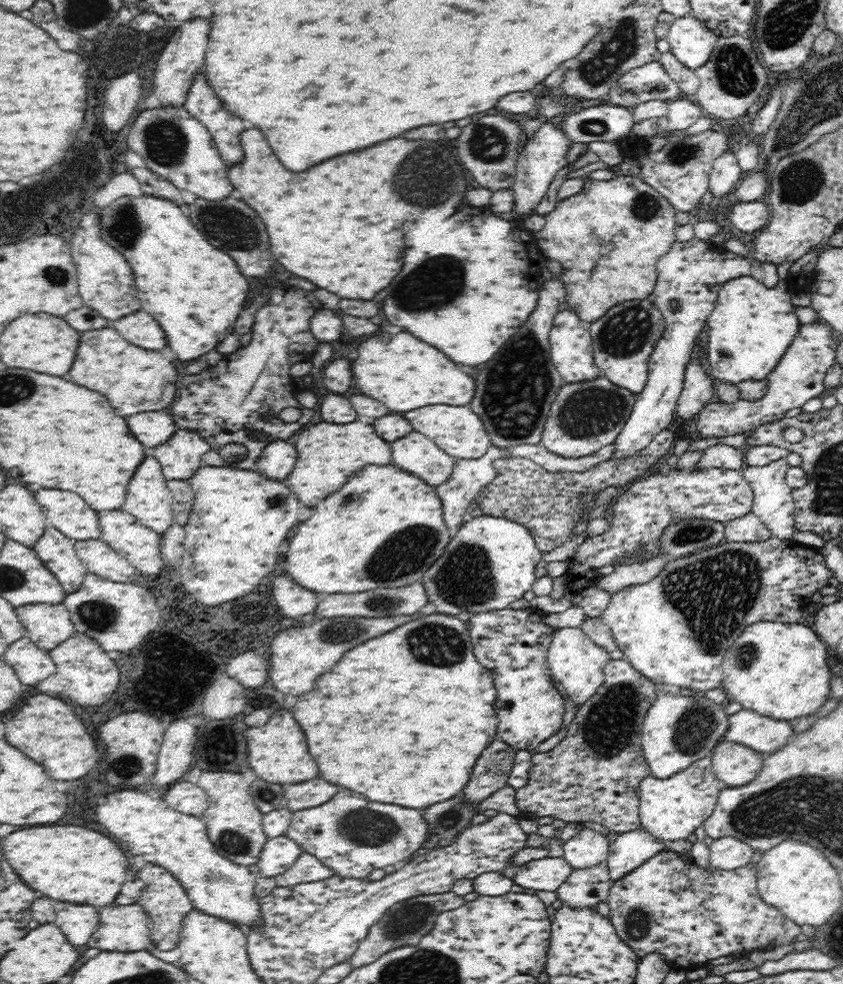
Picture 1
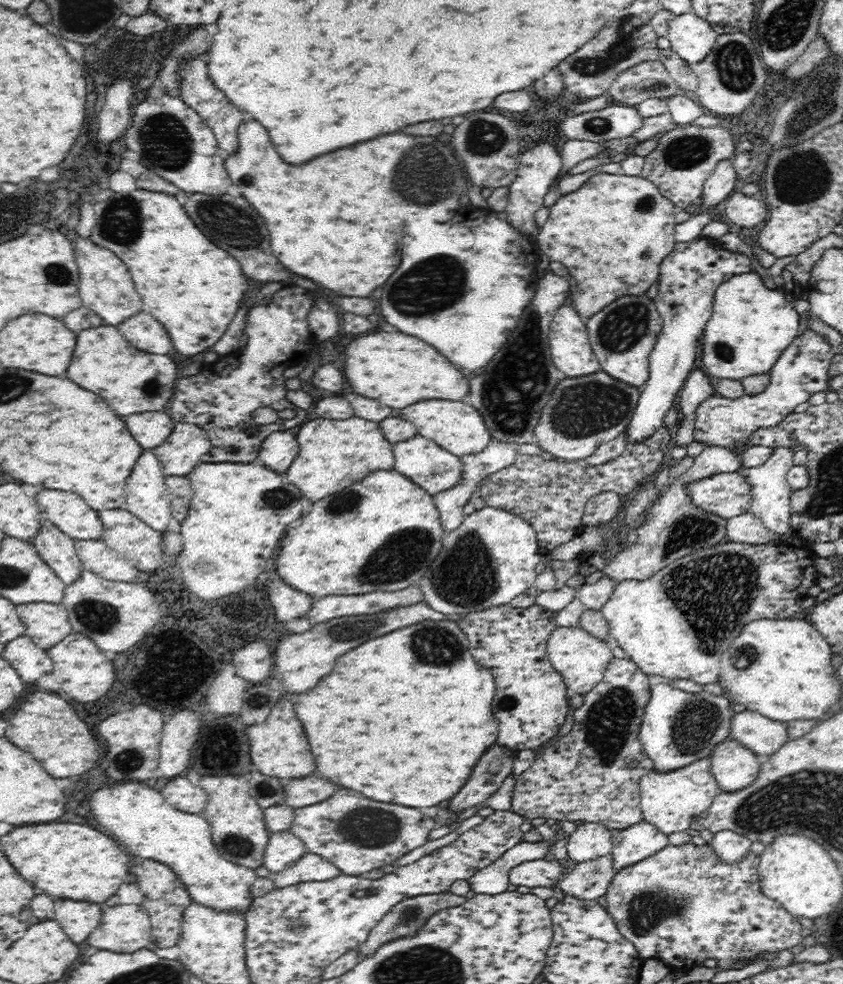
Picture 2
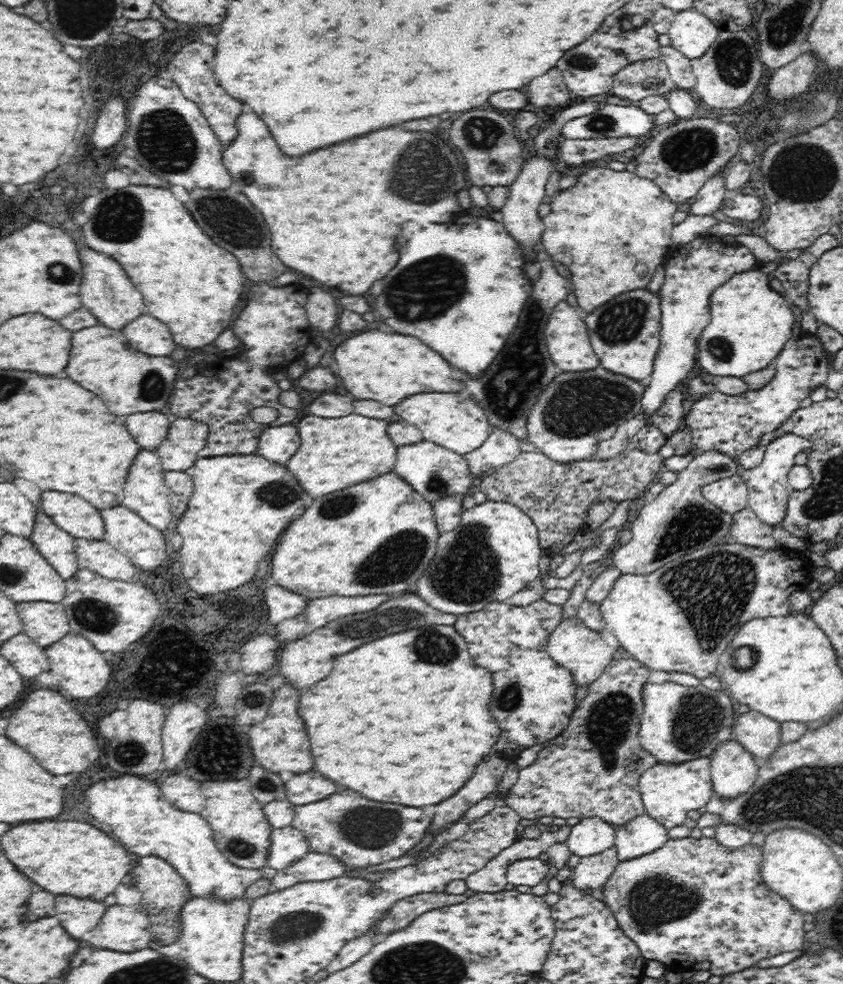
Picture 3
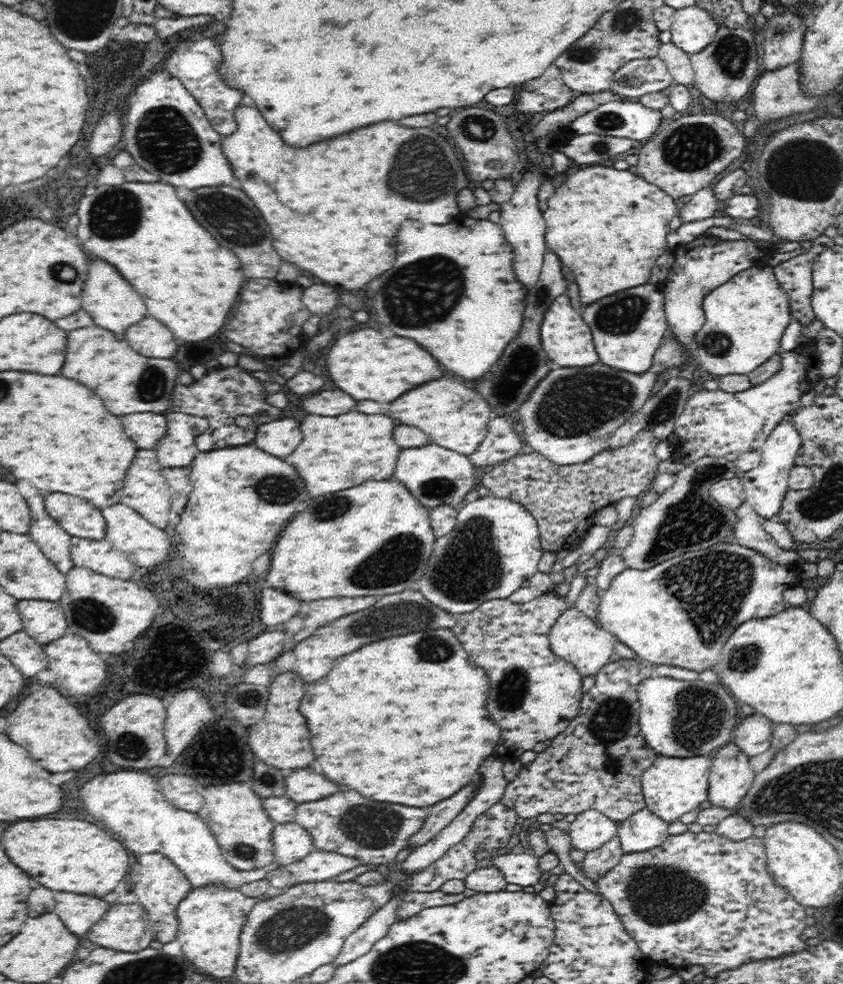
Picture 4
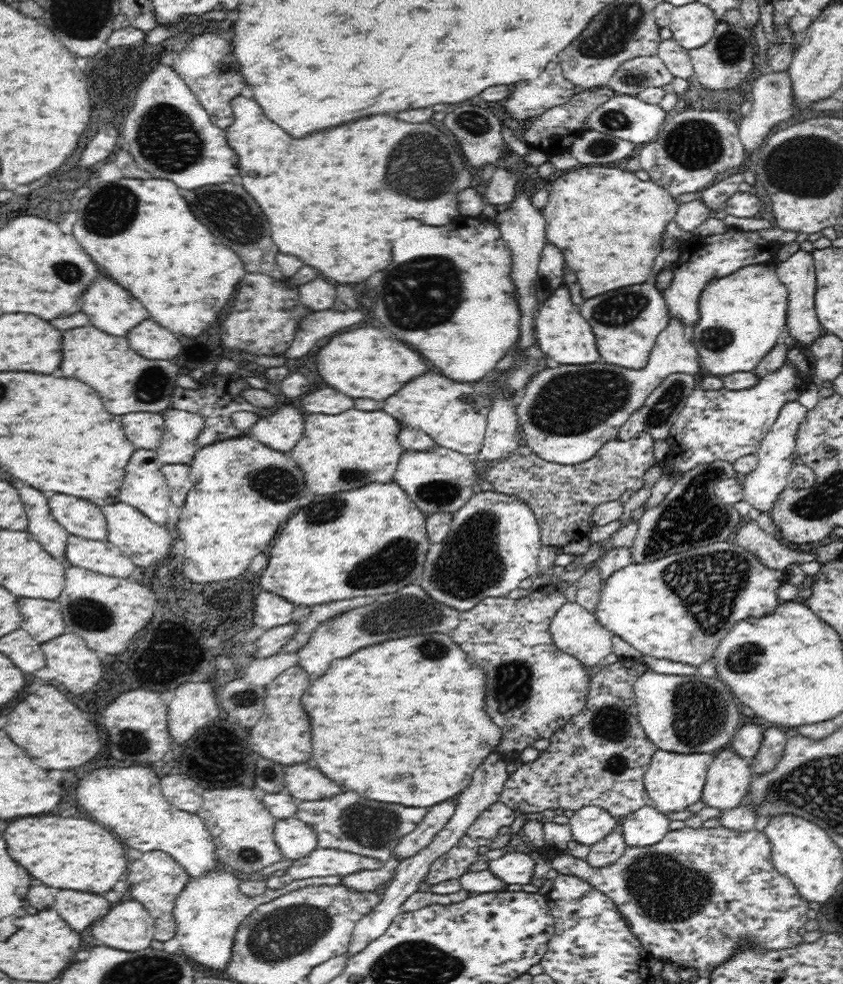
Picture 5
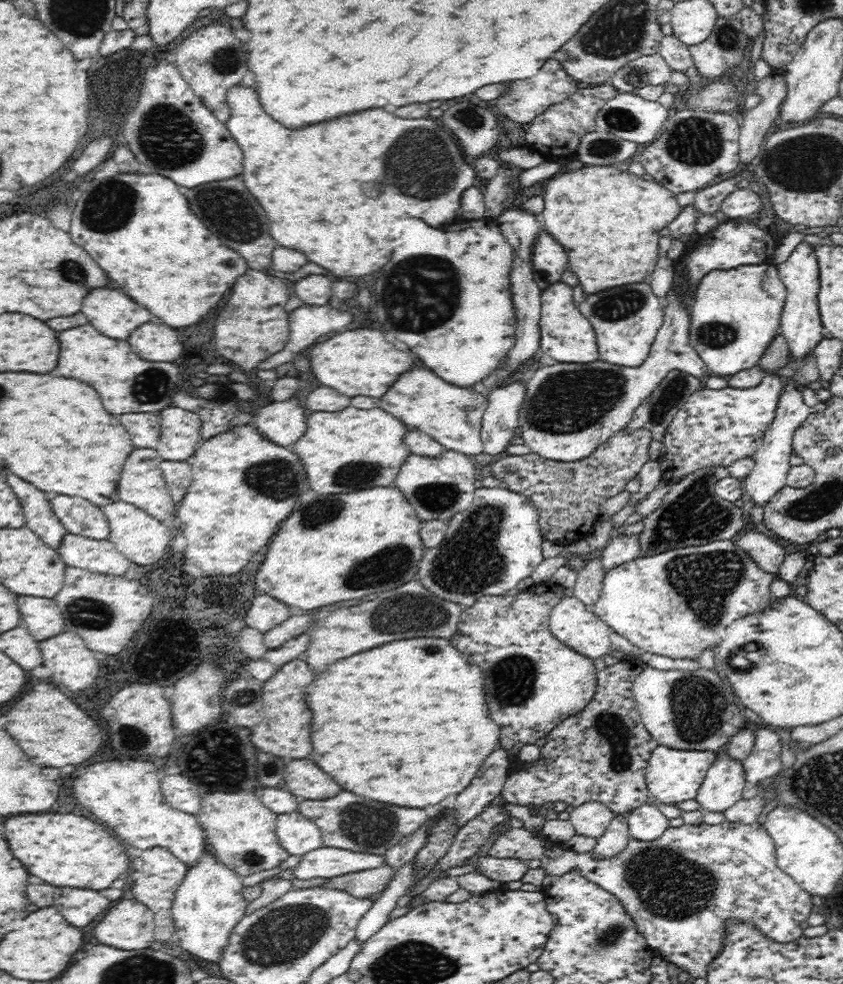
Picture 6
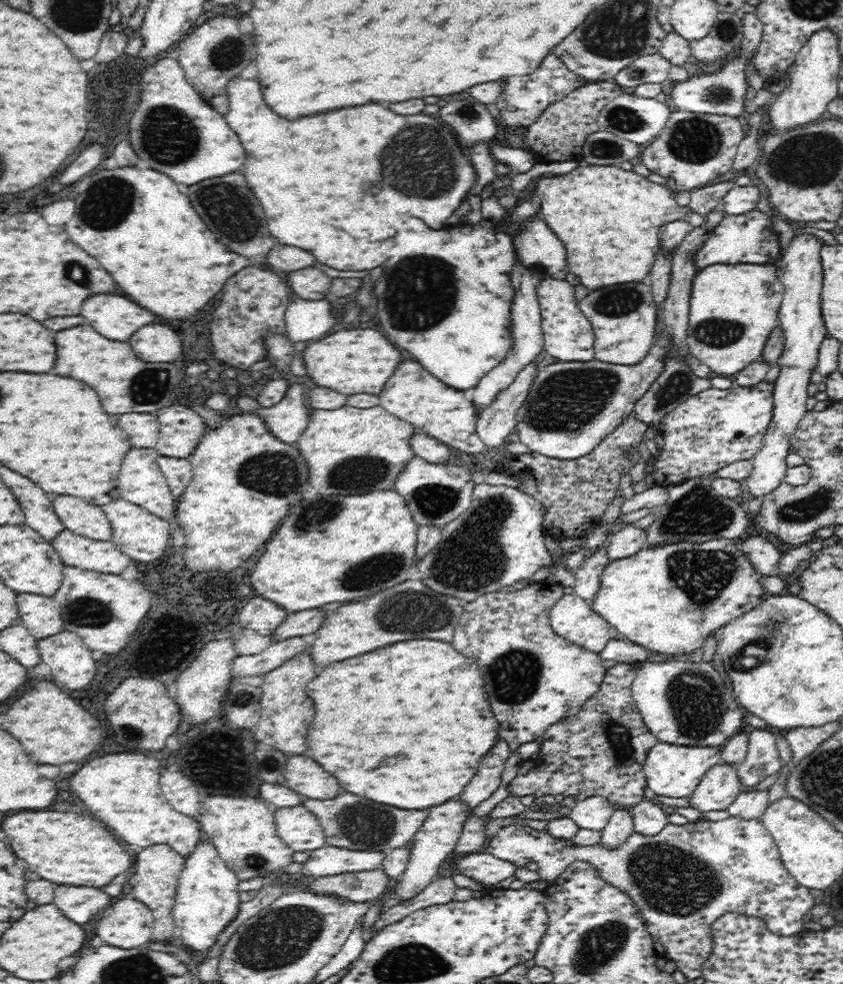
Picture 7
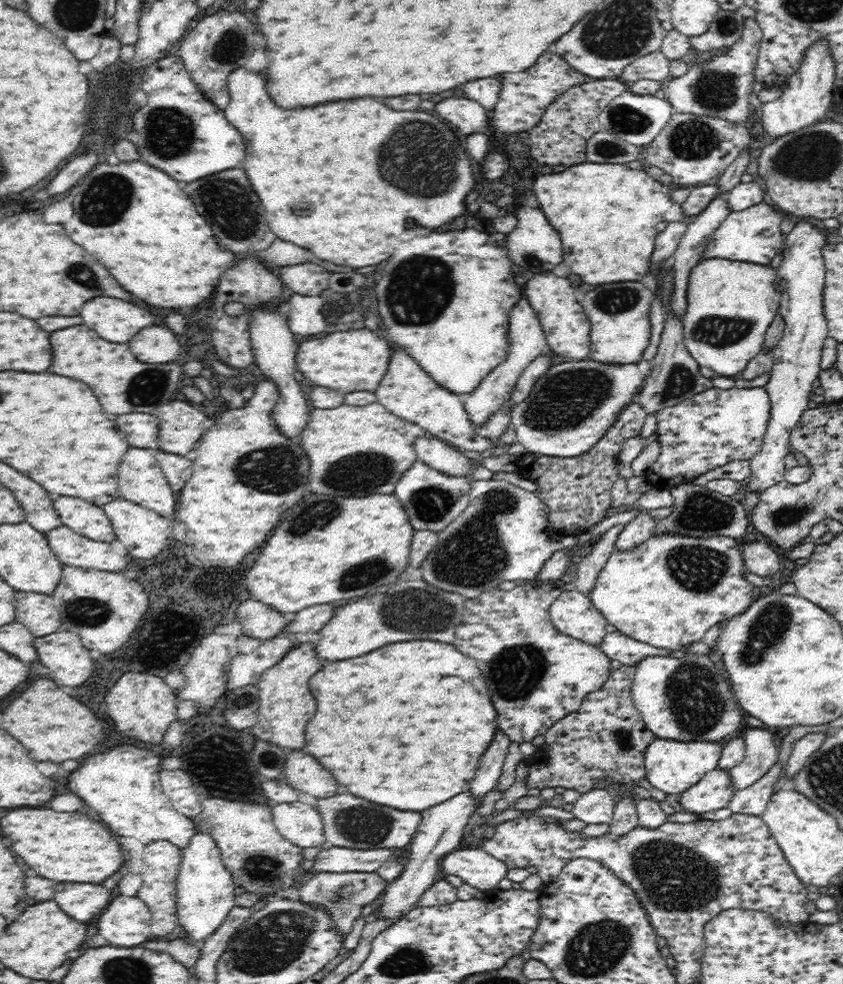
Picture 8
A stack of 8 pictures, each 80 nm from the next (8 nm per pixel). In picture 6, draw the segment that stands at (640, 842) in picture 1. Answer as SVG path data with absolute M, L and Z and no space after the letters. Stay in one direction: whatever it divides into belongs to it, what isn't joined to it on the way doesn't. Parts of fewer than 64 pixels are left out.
M650 802L626 814L628 835L638 841L653 841L669 827L668 818Z

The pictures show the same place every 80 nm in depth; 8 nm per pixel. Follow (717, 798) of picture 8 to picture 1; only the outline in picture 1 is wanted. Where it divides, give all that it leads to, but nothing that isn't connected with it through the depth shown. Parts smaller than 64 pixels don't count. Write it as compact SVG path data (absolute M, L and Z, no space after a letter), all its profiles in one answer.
M722 741L711 754L711 764L715 775L726 787L748 784L762 770L762 753L743 744Z

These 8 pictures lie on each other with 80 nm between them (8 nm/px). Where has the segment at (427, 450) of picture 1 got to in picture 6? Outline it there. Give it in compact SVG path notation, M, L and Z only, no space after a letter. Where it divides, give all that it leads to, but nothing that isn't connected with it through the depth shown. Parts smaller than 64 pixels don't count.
M448 449L442 450L442 454L438 454L434 458L411 453L404 461L405 464L402 464L392 485L398 487L405 494L422 522L438 519L448 520L454 514L466 510L470 506L475 495L476 486L474 483L479 478L479 468L472 464L465 454Z

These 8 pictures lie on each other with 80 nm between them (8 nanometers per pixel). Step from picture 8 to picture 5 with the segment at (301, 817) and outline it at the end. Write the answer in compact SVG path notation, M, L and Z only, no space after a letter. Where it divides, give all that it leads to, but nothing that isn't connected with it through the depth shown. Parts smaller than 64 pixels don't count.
M295 816L275 821L273 835L284 860L294 862L308 856L317 848L316 833L312 827Z

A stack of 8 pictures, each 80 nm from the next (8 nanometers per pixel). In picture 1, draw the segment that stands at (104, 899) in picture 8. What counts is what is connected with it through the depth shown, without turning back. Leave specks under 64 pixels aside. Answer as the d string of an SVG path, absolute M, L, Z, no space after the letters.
M54 902L54 908L56 908L56 926L64 932L68 942L74 946L84 946L98 928L100 922L98 910L94 906L68 902Z

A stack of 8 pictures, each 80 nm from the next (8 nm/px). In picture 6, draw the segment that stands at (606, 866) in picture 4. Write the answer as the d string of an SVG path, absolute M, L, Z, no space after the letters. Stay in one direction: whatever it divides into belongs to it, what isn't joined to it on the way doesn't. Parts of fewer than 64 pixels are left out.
M615 815L604 834L597 838L597 844L590 855L594 859L614 858L626 848L629 840L626 815Z

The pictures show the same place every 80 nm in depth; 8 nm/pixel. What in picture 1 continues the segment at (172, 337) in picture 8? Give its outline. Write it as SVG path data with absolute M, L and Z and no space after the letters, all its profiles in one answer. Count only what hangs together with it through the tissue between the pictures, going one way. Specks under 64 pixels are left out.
M146 312L128 314L112 322L112 328L116 328L128 342L138 344L140 348L146 348L146 350L160 350L166 346L166 336L162 328Z

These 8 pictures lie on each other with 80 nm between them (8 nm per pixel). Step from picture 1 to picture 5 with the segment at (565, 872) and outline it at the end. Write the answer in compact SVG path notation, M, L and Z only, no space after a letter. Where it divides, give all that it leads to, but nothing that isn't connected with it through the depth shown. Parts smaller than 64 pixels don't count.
M520 850L508 851L496 860L485 861L485 867L495 874L496 879L508 885L532 884L535 866L535 860Z

